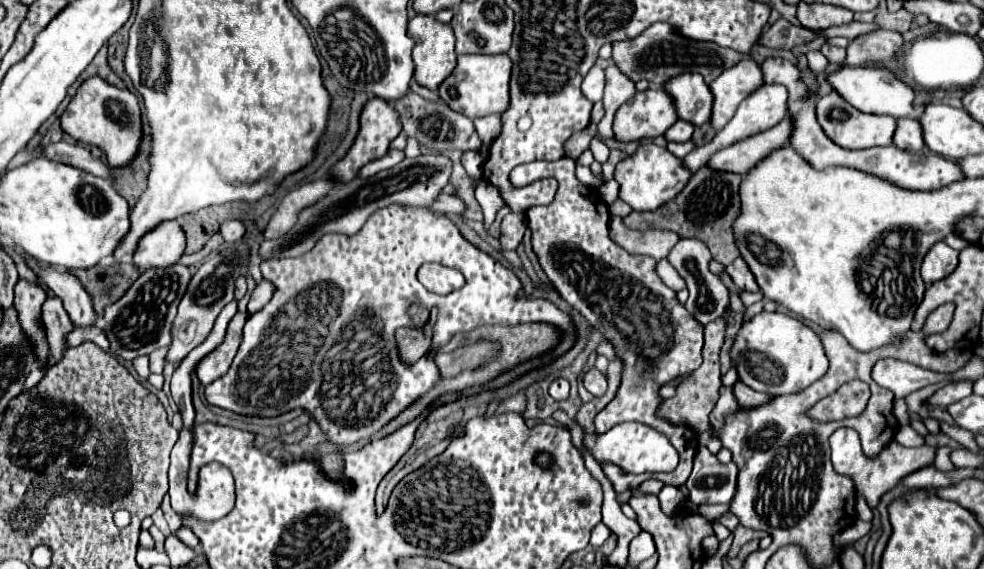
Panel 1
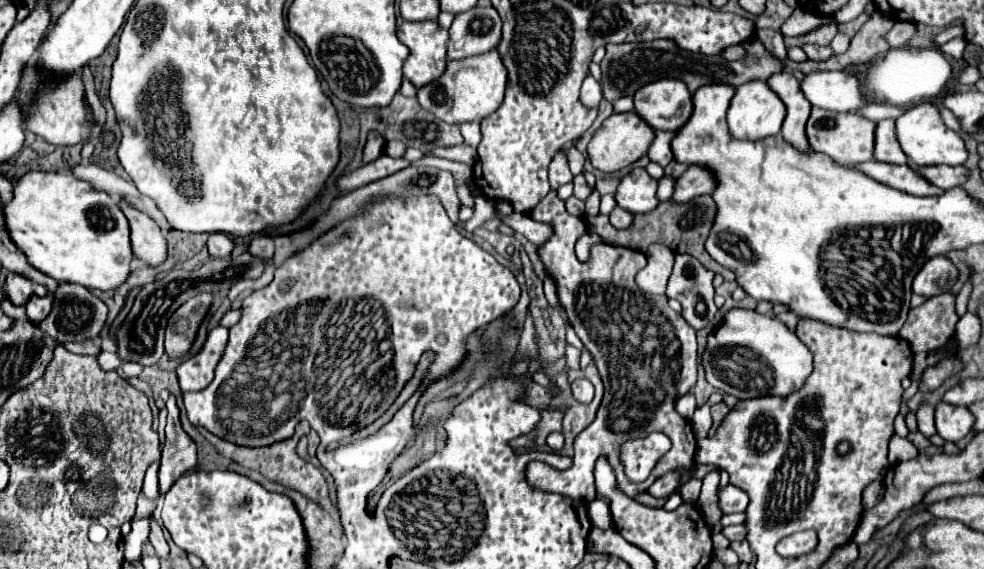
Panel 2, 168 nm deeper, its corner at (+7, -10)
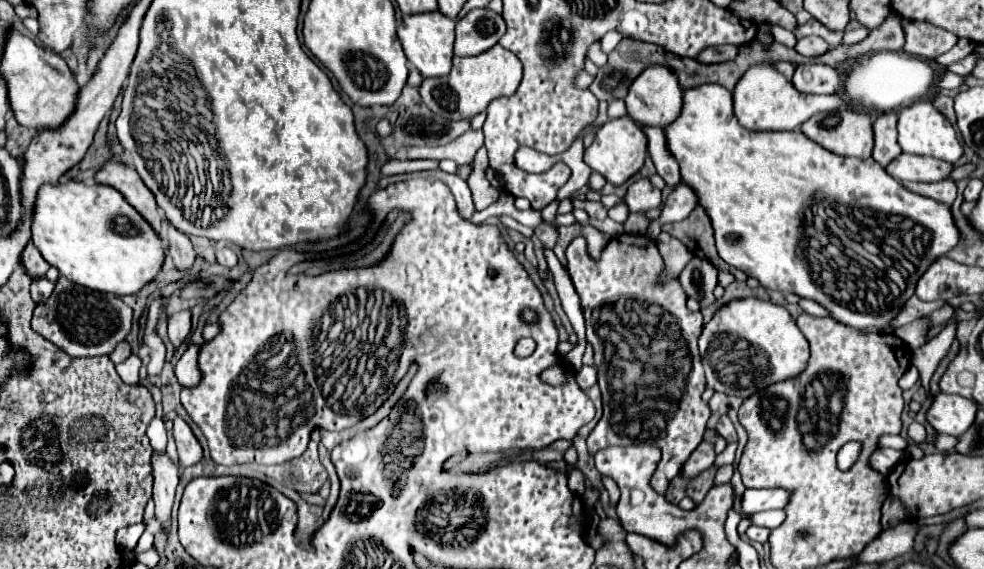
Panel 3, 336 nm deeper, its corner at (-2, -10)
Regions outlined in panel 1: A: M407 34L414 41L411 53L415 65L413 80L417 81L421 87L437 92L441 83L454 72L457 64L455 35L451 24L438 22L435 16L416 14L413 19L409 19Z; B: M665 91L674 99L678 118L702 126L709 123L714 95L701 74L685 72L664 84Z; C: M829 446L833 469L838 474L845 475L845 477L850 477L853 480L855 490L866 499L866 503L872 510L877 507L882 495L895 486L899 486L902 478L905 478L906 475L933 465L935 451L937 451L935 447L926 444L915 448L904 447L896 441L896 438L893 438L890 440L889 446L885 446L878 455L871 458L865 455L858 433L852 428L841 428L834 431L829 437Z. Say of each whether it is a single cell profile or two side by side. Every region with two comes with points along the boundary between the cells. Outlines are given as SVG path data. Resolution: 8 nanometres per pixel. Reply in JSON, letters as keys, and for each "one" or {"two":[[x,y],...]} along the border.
{"A":"one","B":"one","C":"one"}

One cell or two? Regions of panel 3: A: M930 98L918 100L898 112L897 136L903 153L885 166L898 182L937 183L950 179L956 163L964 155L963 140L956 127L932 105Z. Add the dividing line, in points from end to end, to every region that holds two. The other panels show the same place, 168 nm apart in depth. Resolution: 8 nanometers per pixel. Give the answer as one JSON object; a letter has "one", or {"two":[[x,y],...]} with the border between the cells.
{"A":{"two":[[903,152],[913,155],[935,156],[942,160],[948,160],[952,164]]}}

